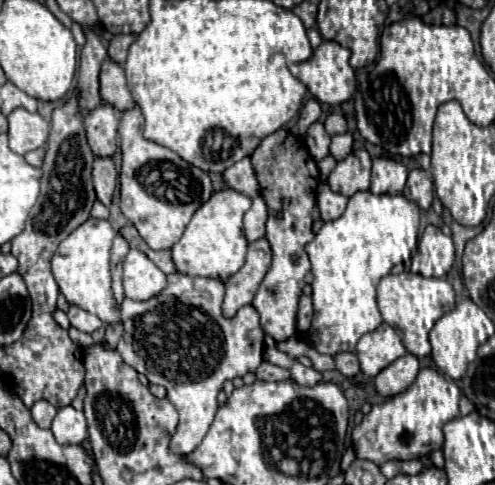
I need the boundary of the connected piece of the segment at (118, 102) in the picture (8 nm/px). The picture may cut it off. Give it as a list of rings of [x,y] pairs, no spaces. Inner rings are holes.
[[[106,58],[100,70],[100,96],[104,102],[112,104],[118,110],[128,110],[134,106],[134,98],[128,90],[124,70],[120,64]]]

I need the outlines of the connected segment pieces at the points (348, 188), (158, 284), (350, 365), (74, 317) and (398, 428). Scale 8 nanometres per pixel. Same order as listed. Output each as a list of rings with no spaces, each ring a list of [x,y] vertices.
[[[364,148],[354,150],[350,156],[340,160],[328,176],[328,186],[344,196],[370,188],[370,166],[372,160]]]
[[[132,248],[124,260],[124,292],[132,300],[148,300],[166,286],[166,274],[142,252]]]
[[[340,352],[334,356],[334,362],[336,362],[336,370],[348,378],[356,378],[360,374],[360,362],[354,352]]]
[[[74,304],[68,310],[68,320],[74,328],[78,328],[82,332],[88,332],[88,334],[92,334],[94,330],[98,330],[102,326],[100,318],[96,318],[94,314],[90,314],[90,312],[82,310],[80,306],[74,306]]]
[[[422,368],[414,384],[382,404],[374,404],[364,416],[362,424],[352,432],[352,444],[358,458],[382,464],[386,460],[408,460],[418,456],[428,456],[432,450],[442,448],[444,434],[442,426],[456,418],[460,400],[460,388],[454,380],[446,378],[434,368]]]

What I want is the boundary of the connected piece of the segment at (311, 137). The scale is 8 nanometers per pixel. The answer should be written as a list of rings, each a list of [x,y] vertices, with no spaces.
[[[314,122],[314,124],[308,128],[308,134],[306,134],[304,142],[306,142],[308,152],[312,154],[312,158],[314,158],[316,162],[320,162],[324,156],[328,156],[330,136],[328,136],[328,132],[324,130],[324,124],[322,124],[322,122]]]

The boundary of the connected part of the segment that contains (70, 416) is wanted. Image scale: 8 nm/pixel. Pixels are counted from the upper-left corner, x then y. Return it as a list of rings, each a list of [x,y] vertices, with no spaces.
[[[72,406],[58,408],[58,414],[54,416],[50,430],[56,442],[60,444],[82,444],[88,436],[84,412],[78,412]]]

